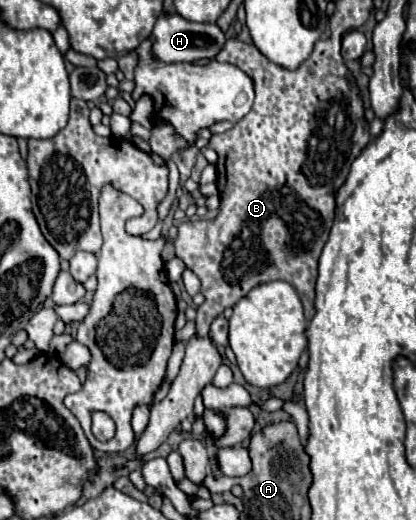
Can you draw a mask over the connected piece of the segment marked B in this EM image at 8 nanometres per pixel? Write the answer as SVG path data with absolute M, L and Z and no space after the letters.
M238 38L228 40L226 46L224 46L224 50L220 50L220 54L218 54L216 58L218 58L220 62L236 64L238 68L242 68L242 70L254 80L256 100L254 100L252 110L250 110L232 130L228 130L228 132L224 132L224 134L214 134L214 136L210 138L210 148L214 148L216 154L218 154L218 162L216 162L216 176L218 176L218 178L216 178L216 184L218 184L218 192L220 192L220 200L222 200L222 202L220 202L220 208L218 208L218 216L216 216L214 220L188 220L188 222L182 222L182 224L178 226L176 256L186 264L188 270L192 270L192 272L200 278L200 282L202 282L202 294L204 294L206 302L198 308L196 334L194 334L194 336L188 340L188 344L186 344L186 356L184 356L184 360L182 360L182 366L180 366L180 372L178 372L176 380L174 380L172 386L170 386L168 396L166 396L162 402L158 402L156 406L152 406L150 422L148 422L144 434L142 434L142 436L136 440L136 444L134 444L134 446L136 446L136 452L134 452L134 458L136 458L136 460L144 460L146 454L158 450L158 446L160 446L162 442L166 442L166 438L170 436L170 432L176 430L176 426L180 426L180 422L182 422L184 418L192 416L192 408L194 408L196 396L202 392L202 388L204 388L206 384L212 382L212 378L214 378L218 366L222 364L222 358L220 358L220 352L216 350L216 346L214 346L214 342L212 342L212 338L210 338L210 324L212 324L212 320L214 320L216 316L220 316L220 314L224 312L226 306L234 306L242 296L246 296L246 294L248 294L254 286L258 286L258 284L272 282L272 280L284 280L284 282L292 284L292 286L298 290L298 294L302 294L300 298L302 298L302 304L304 304L304 312L308 312L306 318L310 320L310 318L314 316L314 286L316 286L316 276L318 276L318 274L316 274L316 268L318 268L320 252L322 252L322 248L324 248L324 244L326 244L326 240L328 240L328 232L330 232L332 222L334 222L334 206L336 206L336 204L334 204L334 192L336 192L336 190L342 186L342 182L346 180L352 160L354 160L354 158L360 154L360 150L370 142L368 122L366 122L366 118L364 118L364 106L362 106L360 94L358 94L358 88L356 88L356 84L354 84L354 80L352 80L352 74L348 72L346 64L344 64L344 60L342 60L342 56L340 56L340 42L338 42L338 40L334 40L334 38L318 40L316 46L314 46L314 52L310 54L310 58L306 58L306 60L300 64L300 68L296 68L296 70L288 70L288 68L282 68L282 66L270 62L254 44L244 44L244 42L240 42Z

